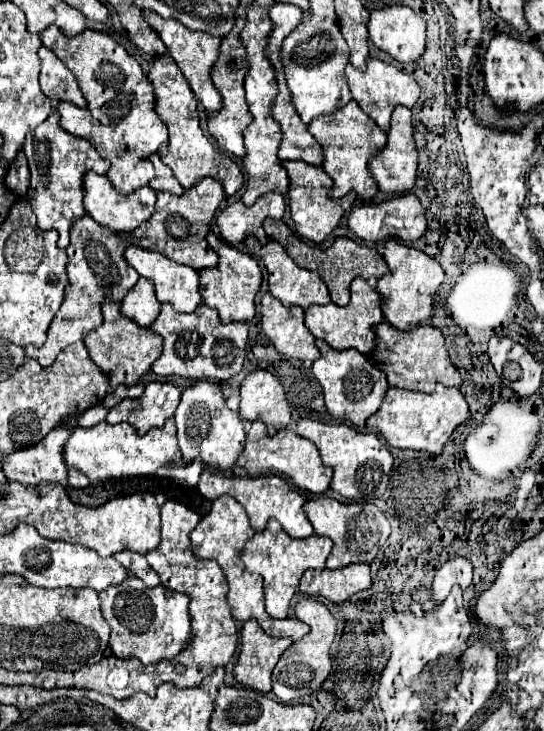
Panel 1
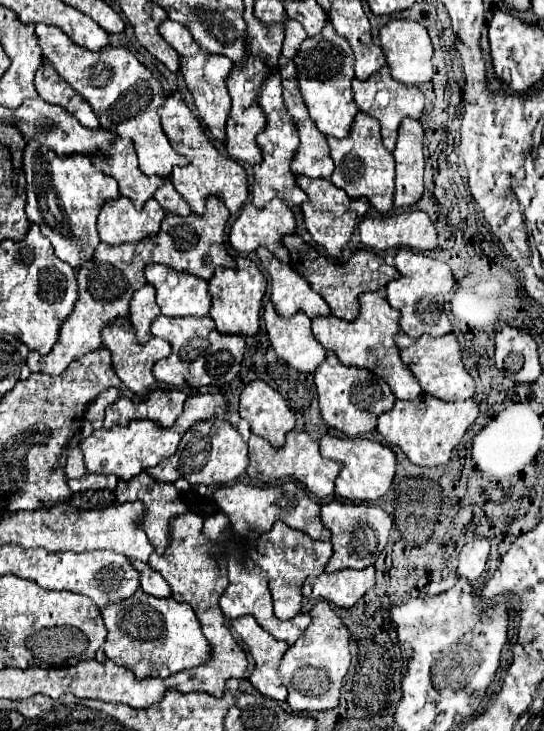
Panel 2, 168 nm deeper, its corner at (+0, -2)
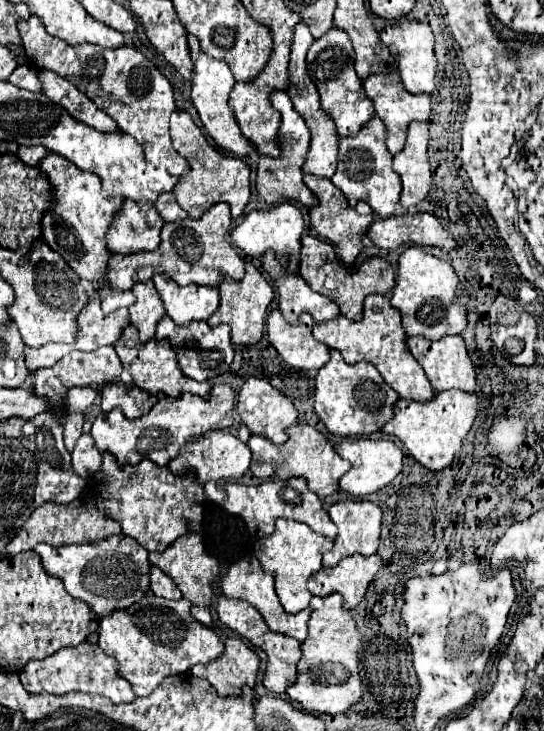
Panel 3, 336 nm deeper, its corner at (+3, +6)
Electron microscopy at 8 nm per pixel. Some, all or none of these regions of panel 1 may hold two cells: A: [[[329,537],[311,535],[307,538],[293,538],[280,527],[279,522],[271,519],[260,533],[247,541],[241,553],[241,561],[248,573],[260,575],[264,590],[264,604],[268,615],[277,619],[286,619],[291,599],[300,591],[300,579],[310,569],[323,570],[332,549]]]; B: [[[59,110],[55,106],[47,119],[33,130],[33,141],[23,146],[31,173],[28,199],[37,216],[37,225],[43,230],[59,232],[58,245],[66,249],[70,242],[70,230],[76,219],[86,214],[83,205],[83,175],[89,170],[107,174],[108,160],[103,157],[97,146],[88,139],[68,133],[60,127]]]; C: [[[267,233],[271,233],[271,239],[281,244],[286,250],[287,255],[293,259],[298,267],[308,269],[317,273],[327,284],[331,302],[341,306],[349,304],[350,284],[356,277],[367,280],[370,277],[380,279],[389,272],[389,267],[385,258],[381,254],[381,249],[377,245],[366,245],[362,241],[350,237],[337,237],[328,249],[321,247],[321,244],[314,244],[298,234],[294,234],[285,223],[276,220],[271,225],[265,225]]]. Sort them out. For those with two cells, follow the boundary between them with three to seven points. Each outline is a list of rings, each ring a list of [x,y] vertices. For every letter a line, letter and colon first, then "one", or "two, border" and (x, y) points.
A: one
B: one
C: one

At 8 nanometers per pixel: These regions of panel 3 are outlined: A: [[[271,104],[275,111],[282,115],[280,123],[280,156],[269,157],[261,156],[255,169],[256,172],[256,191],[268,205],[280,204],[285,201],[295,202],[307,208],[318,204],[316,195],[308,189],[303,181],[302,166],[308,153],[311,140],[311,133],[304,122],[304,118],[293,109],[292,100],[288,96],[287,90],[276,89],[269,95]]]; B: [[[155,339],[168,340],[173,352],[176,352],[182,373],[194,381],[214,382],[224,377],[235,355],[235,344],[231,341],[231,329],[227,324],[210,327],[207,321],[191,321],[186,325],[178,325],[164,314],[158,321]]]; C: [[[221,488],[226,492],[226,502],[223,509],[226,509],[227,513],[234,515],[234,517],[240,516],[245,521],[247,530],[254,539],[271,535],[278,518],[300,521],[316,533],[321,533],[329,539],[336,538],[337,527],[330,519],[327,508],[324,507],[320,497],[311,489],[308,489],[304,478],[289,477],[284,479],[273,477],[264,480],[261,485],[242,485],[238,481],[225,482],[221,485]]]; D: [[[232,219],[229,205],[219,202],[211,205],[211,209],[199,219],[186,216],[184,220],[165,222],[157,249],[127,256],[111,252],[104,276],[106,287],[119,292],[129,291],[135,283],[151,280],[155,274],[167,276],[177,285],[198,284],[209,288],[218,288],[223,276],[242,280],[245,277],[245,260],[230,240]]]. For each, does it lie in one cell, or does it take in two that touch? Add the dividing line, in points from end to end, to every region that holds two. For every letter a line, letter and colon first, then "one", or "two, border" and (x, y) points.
A: one
B: one
C: one
D: one

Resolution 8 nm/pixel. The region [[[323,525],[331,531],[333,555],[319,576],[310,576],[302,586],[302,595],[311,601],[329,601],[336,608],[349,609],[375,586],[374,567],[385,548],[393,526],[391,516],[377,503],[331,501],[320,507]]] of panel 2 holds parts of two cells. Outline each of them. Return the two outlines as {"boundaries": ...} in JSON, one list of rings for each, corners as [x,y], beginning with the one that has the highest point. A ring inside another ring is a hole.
{"boundaries":[[[[331,501],[320,507],[323,525],[331,531],[333,555],[325,567],[325,572],[335,573],[342,569],[366,569],[374,566],[385,548],[393,526],[391,516],[377,503]]],[[[342,569],[310,576],[302,586],[302,595],[311,601],[329,601],[336,608],[349,609],[375,586],[376,569]]]]}

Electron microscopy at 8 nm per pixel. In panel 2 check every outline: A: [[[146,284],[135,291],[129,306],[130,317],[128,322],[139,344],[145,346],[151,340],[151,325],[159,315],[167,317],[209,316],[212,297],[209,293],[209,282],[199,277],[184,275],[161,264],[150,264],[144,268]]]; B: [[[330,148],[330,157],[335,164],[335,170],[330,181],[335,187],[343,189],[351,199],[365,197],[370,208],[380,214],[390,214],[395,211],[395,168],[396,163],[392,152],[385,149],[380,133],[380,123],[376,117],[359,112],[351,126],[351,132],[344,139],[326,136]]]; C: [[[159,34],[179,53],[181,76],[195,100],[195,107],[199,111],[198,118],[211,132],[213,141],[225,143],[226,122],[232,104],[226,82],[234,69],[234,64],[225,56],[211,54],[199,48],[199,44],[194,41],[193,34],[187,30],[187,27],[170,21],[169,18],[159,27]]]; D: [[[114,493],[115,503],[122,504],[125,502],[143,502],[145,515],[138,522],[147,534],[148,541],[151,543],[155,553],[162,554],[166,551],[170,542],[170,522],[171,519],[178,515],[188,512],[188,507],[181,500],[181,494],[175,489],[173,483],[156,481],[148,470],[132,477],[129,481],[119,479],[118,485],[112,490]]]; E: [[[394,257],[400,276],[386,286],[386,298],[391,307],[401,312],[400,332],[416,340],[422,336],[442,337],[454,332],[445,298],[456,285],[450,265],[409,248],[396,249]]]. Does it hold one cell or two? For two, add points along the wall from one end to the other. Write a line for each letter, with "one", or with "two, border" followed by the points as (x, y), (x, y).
A: two, border (146, 283), (148, 282), (155, 290), (155, 301), (162, 314)
B: one
C: one
D: one
E: one

